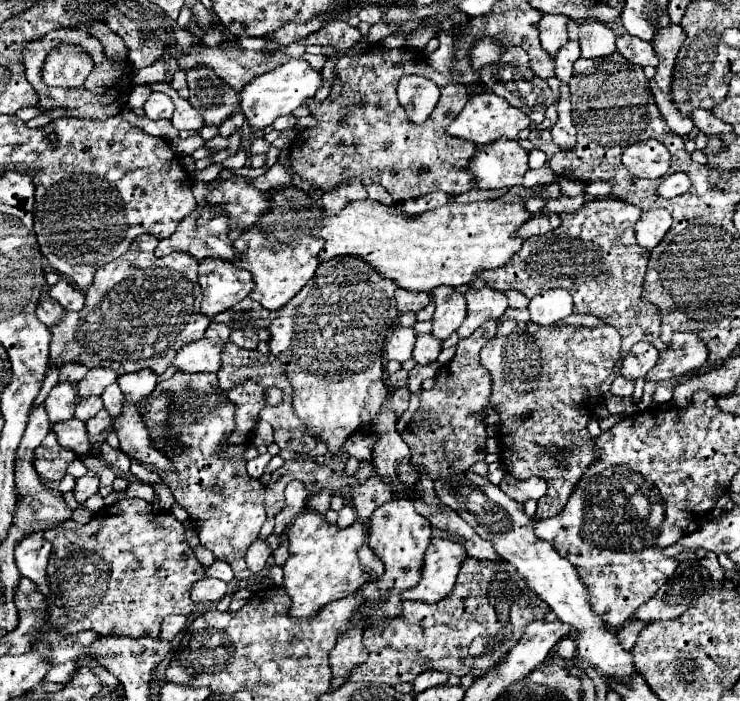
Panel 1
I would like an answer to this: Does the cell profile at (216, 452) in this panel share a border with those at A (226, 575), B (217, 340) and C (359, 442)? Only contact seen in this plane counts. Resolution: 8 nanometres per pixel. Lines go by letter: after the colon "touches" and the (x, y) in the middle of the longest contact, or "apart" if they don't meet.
A: touches (228, 563)
B: touches (196, 372)
C: apart

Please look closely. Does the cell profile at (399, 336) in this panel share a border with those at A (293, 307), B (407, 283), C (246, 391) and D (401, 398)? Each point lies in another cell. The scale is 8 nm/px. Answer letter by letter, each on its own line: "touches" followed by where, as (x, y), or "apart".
A: touches (383, 345)
B: apart
C: apart
D: apart

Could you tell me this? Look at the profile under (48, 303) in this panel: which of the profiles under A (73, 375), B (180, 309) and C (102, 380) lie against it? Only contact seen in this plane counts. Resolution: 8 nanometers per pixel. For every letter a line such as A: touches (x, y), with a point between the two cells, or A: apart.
A: apart
B: touches (58, 320)
C: apart

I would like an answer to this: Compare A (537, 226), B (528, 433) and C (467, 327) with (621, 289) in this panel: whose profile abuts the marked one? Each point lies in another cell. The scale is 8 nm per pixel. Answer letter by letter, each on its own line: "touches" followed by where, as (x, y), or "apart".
A: touches (546, 233)
B: touches (616, 331)
C: touches (494, 289)

